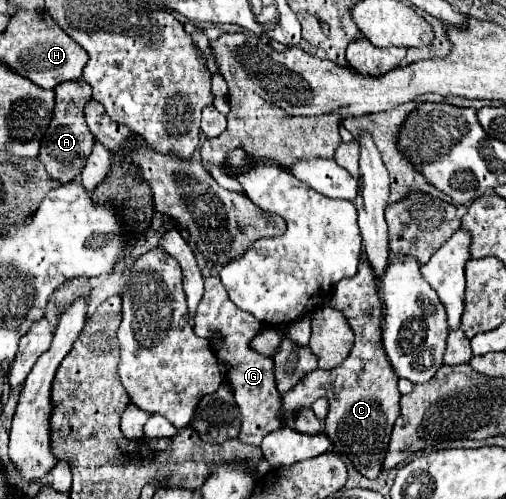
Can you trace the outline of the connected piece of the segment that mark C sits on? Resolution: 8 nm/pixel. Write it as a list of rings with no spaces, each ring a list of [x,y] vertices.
[[[364,251],[360,256],[360,264],[358,267],[358,274],[354,278],[346,278],[346,280],[340,280],[328,302],[328,306],[334,306],[336,310],[340,310],[350,328],[354,330],[354,346],[350,350],[350,354],[346,356],[346,360],[336,366],[336,368],[330,368],[330,370],[322,370],[322,368],[316,368],[312,370],[310,374],[306,374],[306,378],[302,378],[290,392],[286,392],[282,396],[282,408],[284,408],[284,424],[288,424],[290,420],[290,410],[298,410],[298,406],[310,406],[314,400],[318,400],[320,396],[324,396],[328,400],[328,416],[324,420],[324,430],[328,432],[328,436],[332,438],[332,452],[336,454],[346,454],[352,464],[356,466],[356,470],[366,476],[366,478],[378,478],[378,474],[382,472],[382,462],[384,462],[384,456],[386,456],[386,450],[388,450],[388,442],[390,442],[390,432],[392,432],[392,426],[400,414],[400,392],[398,392],[398,376],[394,374],[384,350],[382,350],[382,342],[380,342],[380,322],[378,318],[382,316],[382,302],[378,298],[378,281],[376,280],[372,268],[368,264],[368,259]]]

